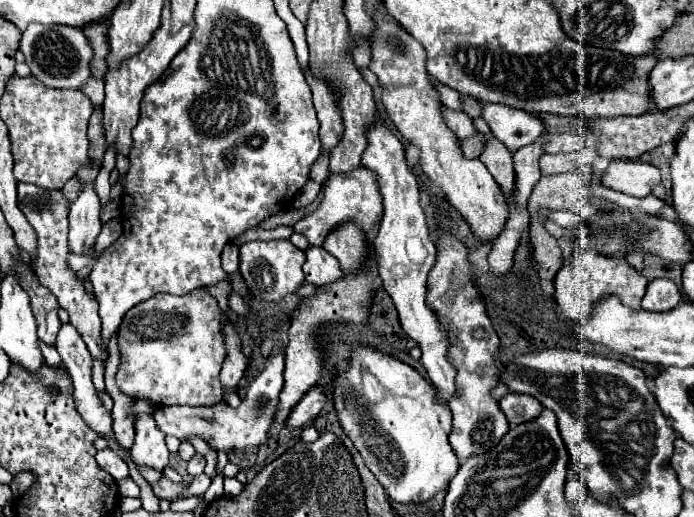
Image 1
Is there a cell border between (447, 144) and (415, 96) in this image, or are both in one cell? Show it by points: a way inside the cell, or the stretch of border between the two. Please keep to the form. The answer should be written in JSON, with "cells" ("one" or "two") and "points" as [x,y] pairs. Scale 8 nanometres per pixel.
{"cells":"one","points":[[437,131]]}

